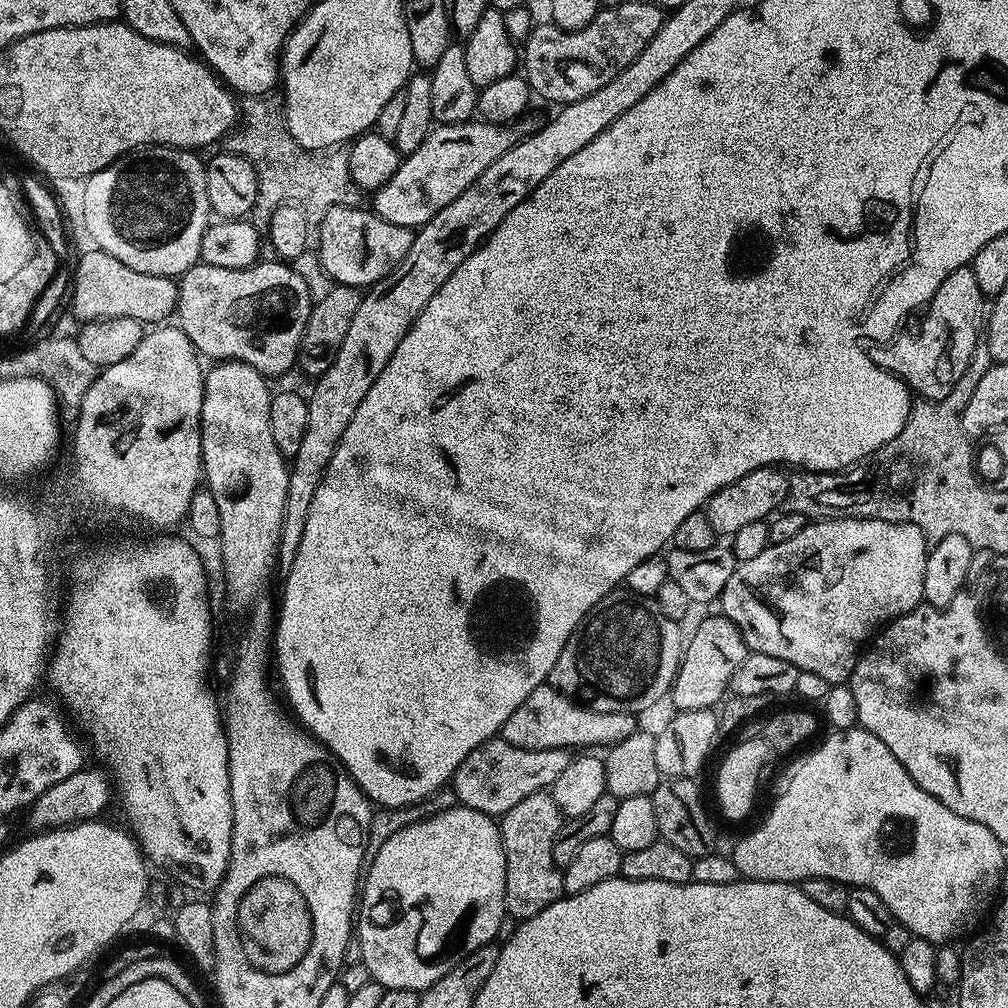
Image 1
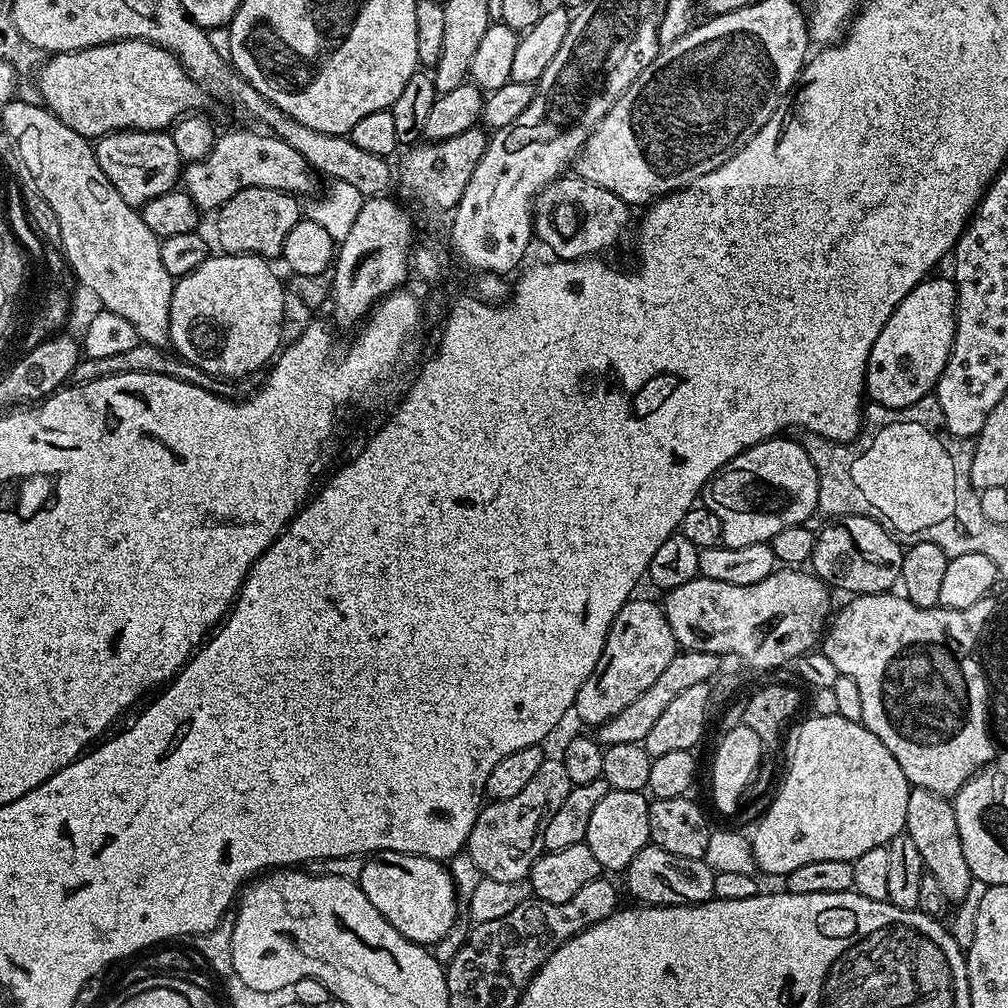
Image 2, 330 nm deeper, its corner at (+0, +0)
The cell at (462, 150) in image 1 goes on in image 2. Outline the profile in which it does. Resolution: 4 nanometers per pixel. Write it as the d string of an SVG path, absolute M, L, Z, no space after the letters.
M236 128L233 132L221 131L210 154L183 169L183 191L190 194L197 208L219 210L243 188L269 188L301 194L315 186L317 177L313 169L305 162L304 156L294 150L294 146L286 146L286 142L282 142L275 134L259 131L247 132L244 128Z

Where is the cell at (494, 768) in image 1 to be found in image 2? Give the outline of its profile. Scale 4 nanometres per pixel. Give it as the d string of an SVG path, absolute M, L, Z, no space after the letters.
M677 651L670 666L666 666L666 670L662 670L661 676L636 701L630 702L630 706L626 706L626 710L614 714L614 718L602 722L595 729L595 739L604 746L619 746L622 742L643 744L646 734L650 734L654 722L658 722L658 718L665 712L666 706L670 706L670 702L674 702L674 698L678 698L678 694L682 694L682 690L690 690L690 686L708 684L721 671L720 660L721 657L715 652Z

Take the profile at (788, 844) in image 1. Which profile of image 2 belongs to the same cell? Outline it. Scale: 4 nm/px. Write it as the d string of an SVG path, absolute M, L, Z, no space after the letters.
M812 714L809 717L809 720L796 732L796 741L792 744L792 757L788 760L788 773L785 774L784 781L781 782L780 789L772 800L772 805L765 810L764 817L756 824L756 829L750 832L757 869L761 873L769 872L770 875L780 878L787 878L794 870L798 870L798 866L806 866L806 862L823 862L825 858L854 861L858 858L858 854L866 854L866 850L885 847L895 836L905 831L906 802L910 785L906 774L902 774L902 766L894 762L894 754L890 754L890 750L886 750L886 746L882 746L880 739L870 729L864 727L863 723L847 720L838 715L820 717Z

